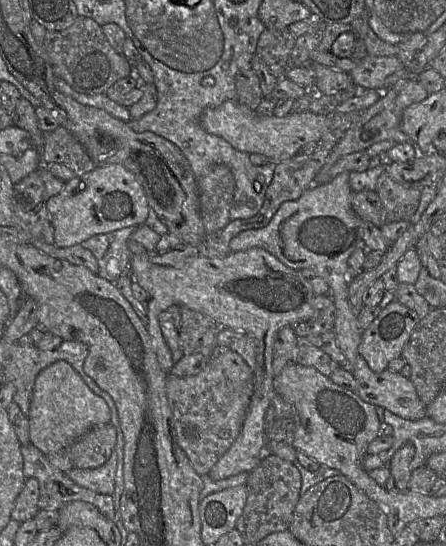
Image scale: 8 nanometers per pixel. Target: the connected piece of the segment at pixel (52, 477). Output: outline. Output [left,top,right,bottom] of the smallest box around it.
[21,443,118,526]

